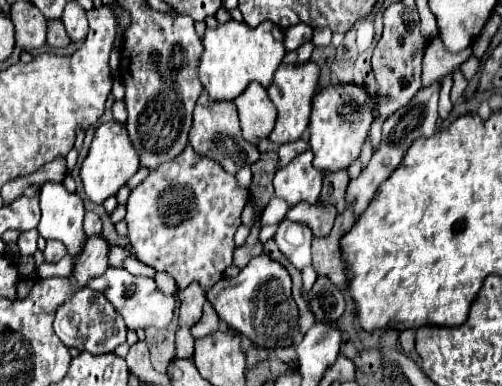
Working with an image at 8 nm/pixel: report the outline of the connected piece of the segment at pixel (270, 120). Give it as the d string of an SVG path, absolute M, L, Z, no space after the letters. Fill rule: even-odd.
M251 82L245 92L235 98L243 138L251 144L267 138L275 126L277 110L267 96L267 90L259 82Z

